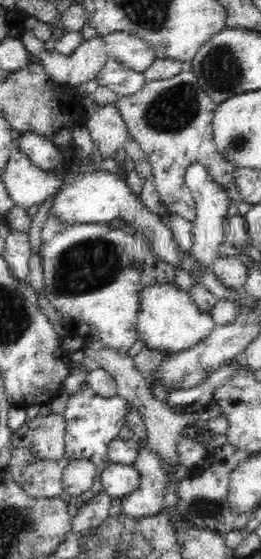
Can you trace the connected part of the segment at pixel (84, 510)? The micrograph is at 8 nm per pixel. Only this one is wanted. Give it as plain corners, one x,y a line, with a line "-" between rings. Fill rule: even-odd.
98,489
96,496
80,505
77,514
71,518
71,534
86,532
87,529
99,527
108,516
112,497
104,490

